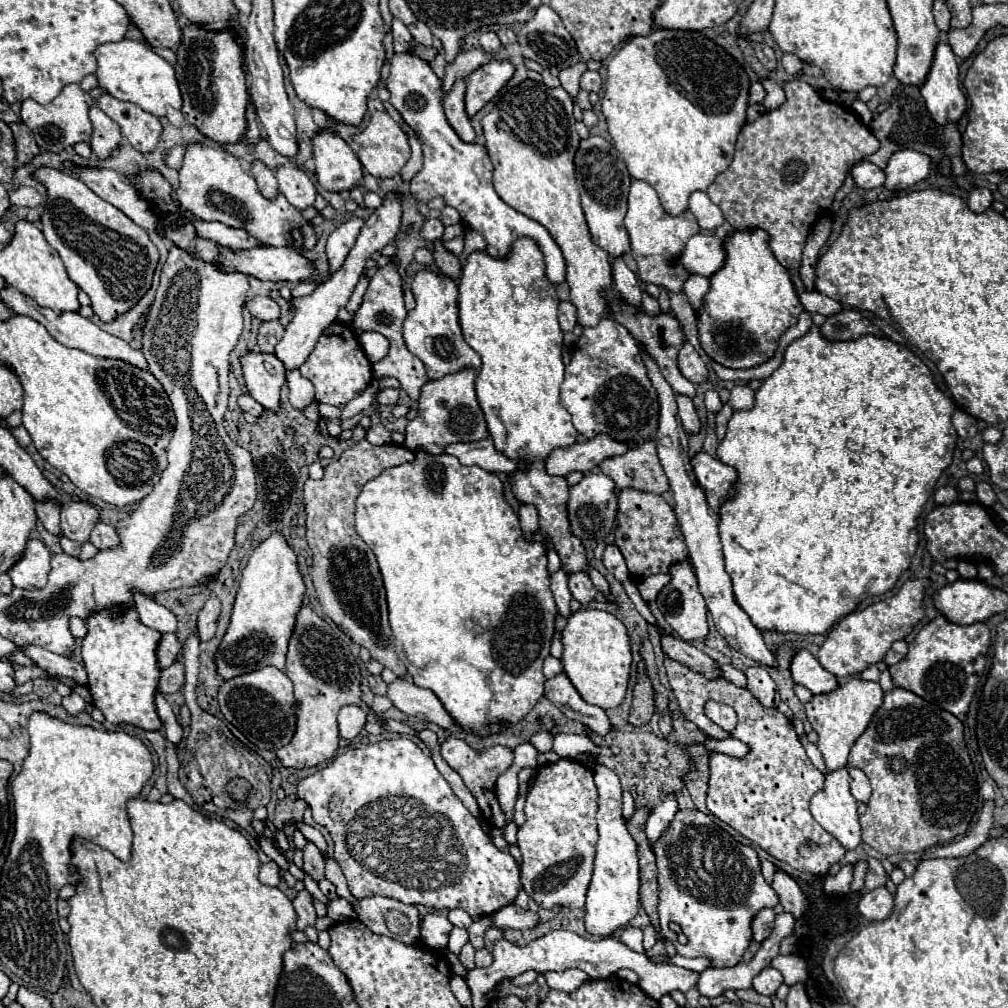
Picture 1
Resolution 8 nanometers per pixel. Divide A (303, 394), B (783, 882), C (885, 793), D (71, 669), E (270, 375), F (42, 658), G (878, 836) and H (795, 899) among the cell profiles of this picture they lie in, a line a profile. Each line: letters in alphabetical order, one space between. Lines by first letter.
A
B H
C G
D F
E

